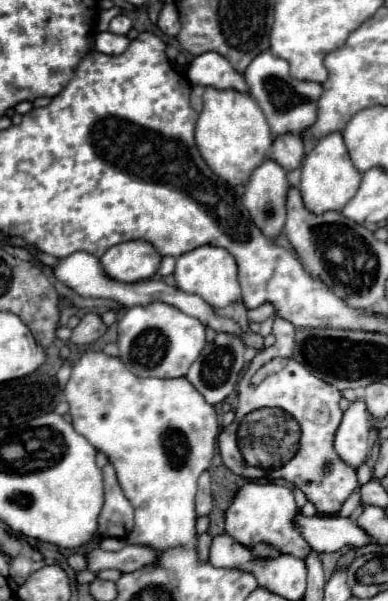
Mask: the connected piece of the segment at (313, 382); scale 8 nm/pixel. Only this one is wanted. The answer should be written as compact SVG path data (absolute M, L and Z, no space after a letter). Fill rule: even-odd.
M275 318L275 324L273 324L273 334L277 338L275 344L265 348L251 360L245 376L237 384L239 404L235 410L235 418L239 422L245 414L249 414L249 410L257 410L257 406L277 406L277 408L293 414L293 418L297 418L297 422L301 422L301 450L297 452L297 458L293 458L293 462L287 462L285 466L281 466L281 470L253 470L253 466L245 466L245 462L241 462L241 452L237 450L237 442L233 442L233 438L219 440L219 454L221 454L223 464L241 478L247 478L247 480L283 478L287 482L293 482L307 496L307 500L315 504L319 514L333 516L341 510L341 506L349 498L349 494L359 486L355 470L351 466L347 466L345 462L341 462L341 458L337 458L337 454L333 450L333 434L337 432L337 426L341 424L341 416L343 416L343 412L339 408L341 394L333 384L313 376L303 364L299 364L293 358L295 332L297 332L297 328L291 322ZM271 358L287 358L289 362L281 372L265 378L259 386L251 386L251 376Z

